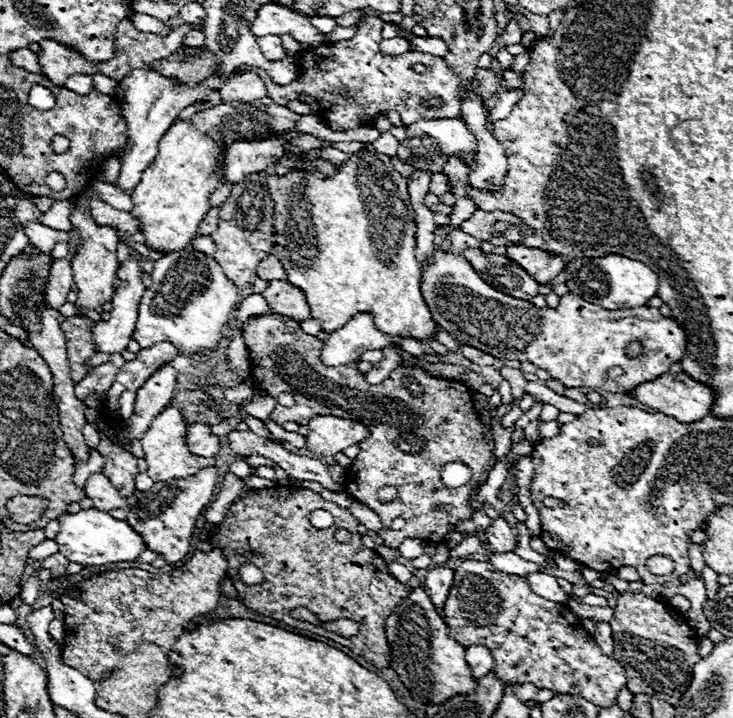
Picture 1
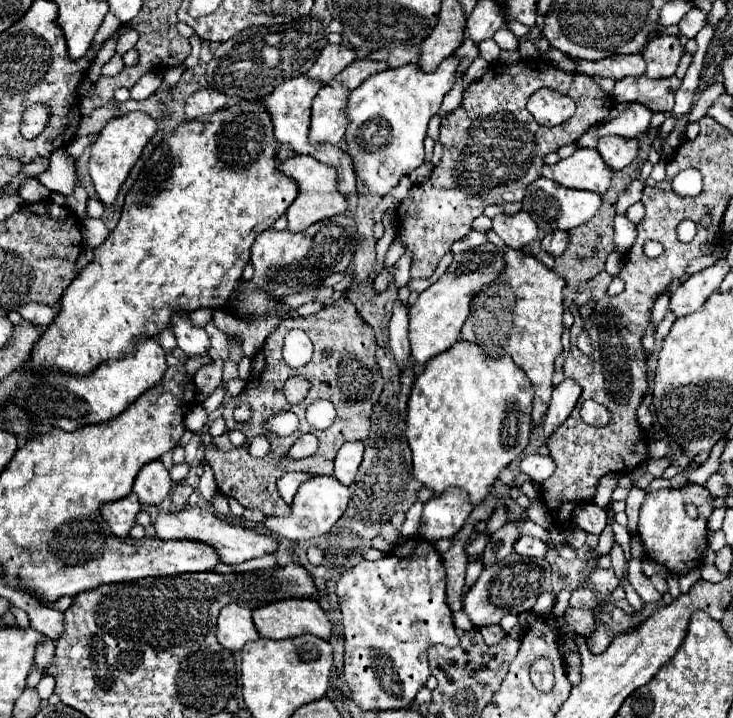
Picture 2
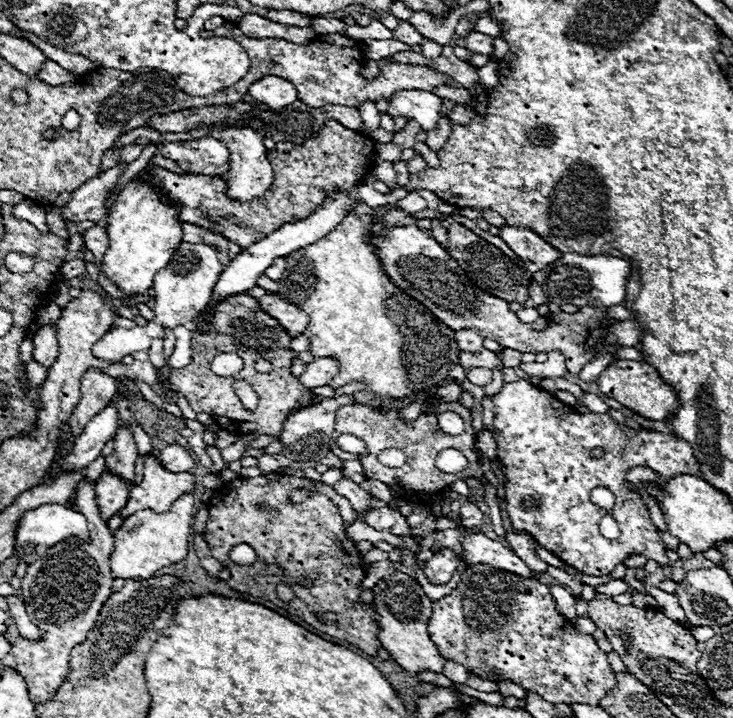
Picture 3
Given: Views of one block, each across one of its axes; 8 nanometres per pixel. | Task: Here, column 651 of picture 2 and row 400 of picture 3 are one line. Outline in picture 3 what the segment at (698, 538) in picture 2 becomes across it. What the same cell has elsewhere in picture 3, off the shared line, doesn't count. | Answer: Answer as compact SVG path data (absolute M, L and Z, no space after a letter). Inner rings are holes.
M526 380L504 384L502 392L492 396L492 404L496 410L496 422L494 422L494 436L498 444L498 460L506 468L506 512L514 528L520 528L528 532L542 548L552 552L556 558L566 562L568 566L574 566L586 574L594 576L606 576L610 574L618 564L622 564L628 556L640 554L646 560L654 560L658 568L668 566L666 556L666 544L660 538L654 522L650 520L650 512L642 496L628 488L626 484L626 472L634 466L648 466L660 476L660 484L664 486L670 478L678 474L690 474L696 478L702 478L700 466L694 458L694 450L686 440L676 438L674 434L662 434L652 432L648 428L642 430L630 430L628 426L620 426L614 422L608 414L578 414L572 406L556 400L552 394L534 388ZM592 448L602 448L604 456L600 460L590 458ZM598 486L608 488L616 502L612 510L604 510L598 504L590 502L590 492ZM526 498L540 500L538 510L522 510L520 502ZM602 516L614 516L620 524L620 536L616 540L608 540L598 532L598 522Z

